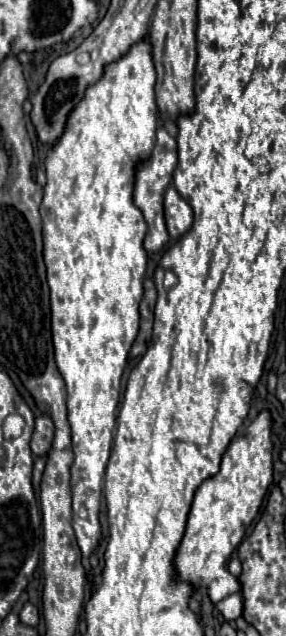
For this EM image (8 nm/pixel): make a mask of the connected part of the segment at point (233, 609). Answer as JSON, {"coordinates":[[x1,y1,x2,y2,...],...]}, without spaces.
{"coordinates":[[235,592,235,594,227,596,225,600,221,600,217,604,217,610,225,616,225,620,239,618,241,612,243,612,243,596,241,596,241,592]]}

